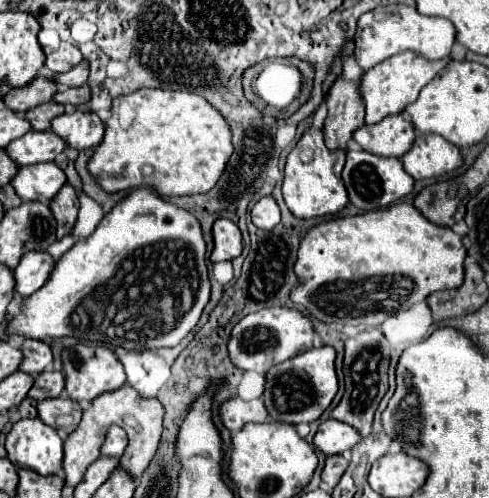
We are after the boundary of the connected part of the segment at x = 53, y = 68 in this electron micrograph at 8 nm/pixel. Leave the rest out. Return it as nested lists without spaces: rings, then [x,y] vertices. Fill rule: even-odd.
[[[61,41],[61,45],[57,49],[43,47],[43,51],[45,51],[45,67],[51,73],[69,71],[77,63],[81,63],[81,59],[83,59],[79,47],[77,45],[71,45],[71,43],[65,43],[65,41]]]

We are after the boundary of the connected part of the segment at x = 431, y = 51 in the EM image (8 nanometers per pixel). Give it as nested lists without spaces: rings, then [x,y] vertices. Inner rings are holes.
[[[403,3],[385,5],[373,11],[367,11],[359,19],[357,33],[355,33],[355,59],[365,71],[405,49],[417,51],[429,59],[443,59],[451,53],[453,43],[455,43],[455,27],[451,25],[451,21],[443,17],[423,15],[415,7],[403,5]]]

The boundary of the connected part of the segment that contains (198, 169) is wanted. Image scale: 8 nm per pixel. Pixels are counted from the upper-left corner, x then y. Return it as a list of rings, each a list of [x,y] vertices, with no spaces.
[[[137,89],[119,95],[111,103],[111,117],[105,123],[105,137],[87,161],[87,171],[107,193],[151,187],[161,197],[207,193],[221,177],[231,155],[231,131],[225,119],[203,97],[171,89]]]

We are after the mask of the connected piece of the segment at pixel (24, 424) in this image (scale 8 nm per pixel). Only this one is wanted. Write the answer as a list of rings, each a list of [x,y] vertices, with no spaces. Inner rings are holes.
[[[21,419],[13,425],[5,441],[7,457],[11,463],[17,463],[27,469],[35,469],[39,475],[61,475],[63,471],[63,439],[57,429],[45,425],[39,419]]]

